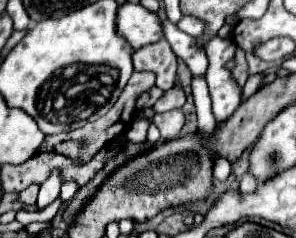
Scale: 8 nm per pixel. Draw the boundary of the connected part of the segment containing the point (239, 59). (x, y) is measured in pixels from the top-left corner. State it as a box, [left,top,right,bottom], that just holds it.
[232,48,249,87]

